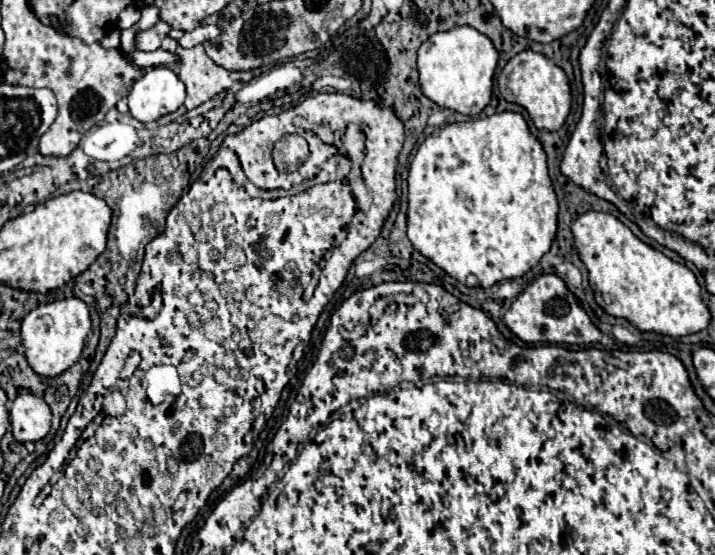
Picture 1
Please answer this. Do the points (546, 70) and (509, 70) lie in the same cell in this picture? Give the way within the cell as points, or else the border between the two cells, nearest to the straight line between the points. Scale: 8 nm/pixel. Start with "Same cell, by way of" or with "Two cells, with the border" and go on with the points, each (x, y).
Same cell, by way of (532, 63), (509, 68)

